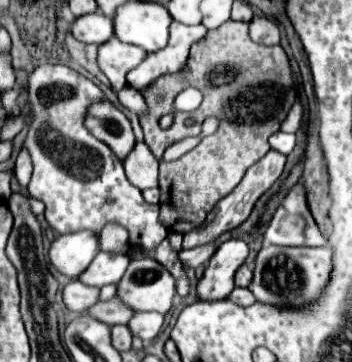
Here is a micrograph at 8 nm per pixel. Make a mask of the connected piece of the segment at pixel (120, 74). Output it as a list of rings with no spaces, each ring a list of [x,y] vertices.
[[[110,39],[98,47],[98,65],[102,73],[108,77],[112,89],[118,93],[126,87],[126,75],[132,71],[140,61],[144,61],[148,53],[136,45],[122,43],[120,39]]]

